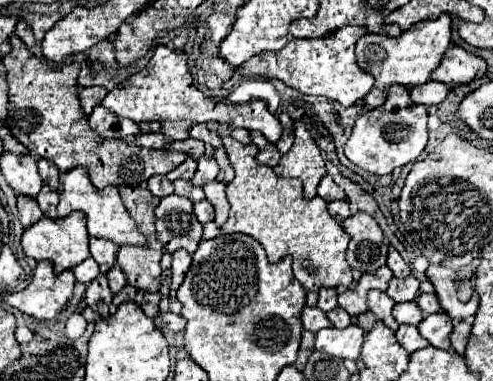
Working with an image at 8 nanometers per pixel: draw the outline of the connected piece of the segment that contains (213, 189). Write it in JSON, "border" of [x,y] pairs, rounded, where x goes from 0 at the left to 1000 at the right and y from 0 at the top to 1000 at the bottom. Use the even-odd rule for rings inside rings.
{"border":[[[444,472],[420,478],[420,483],[412,488],[420,525],[436,541],[436,562],[440,562],[440,567],[436,567],[436,583],[440,583],[440,593],[452,593],[456,577],[460,577],[460,562],[465,562],[465,525],[460,525],[460,514],[456,514],[456,488],[460,488],[460,483],[452,483],[452,478],[444,478]]]}

